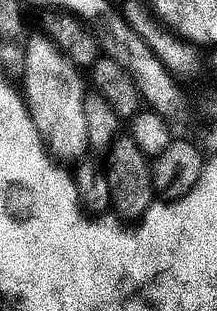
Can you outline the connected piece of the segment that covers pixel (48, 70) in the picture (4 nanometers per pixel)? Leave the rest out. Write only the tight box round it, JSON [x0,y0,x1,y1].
[22,35,90,163]

